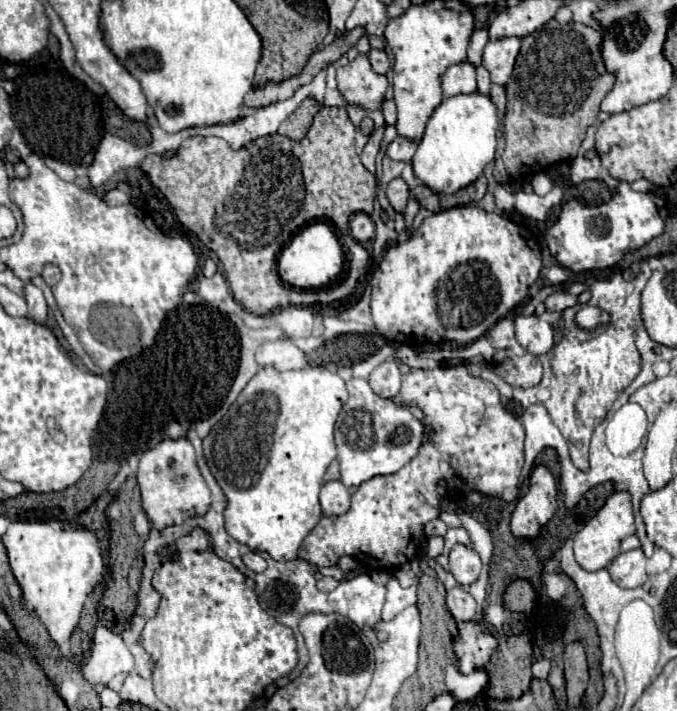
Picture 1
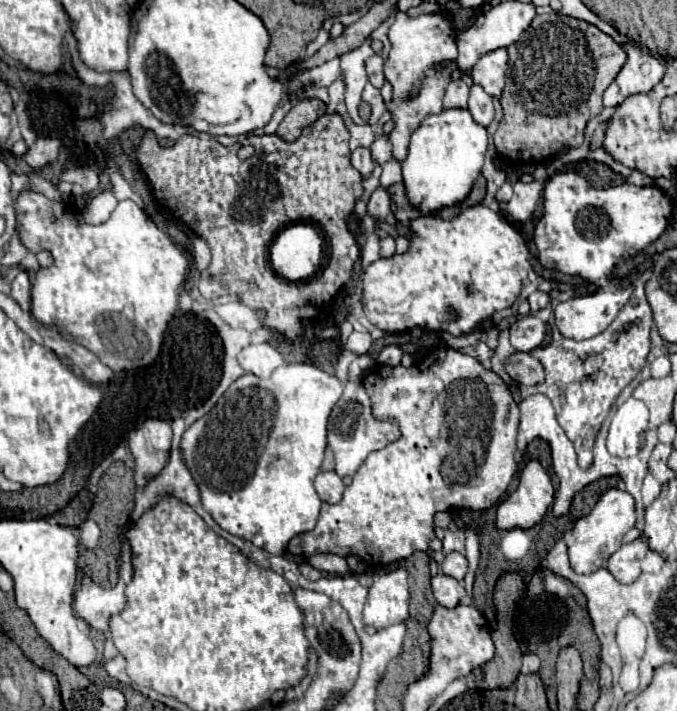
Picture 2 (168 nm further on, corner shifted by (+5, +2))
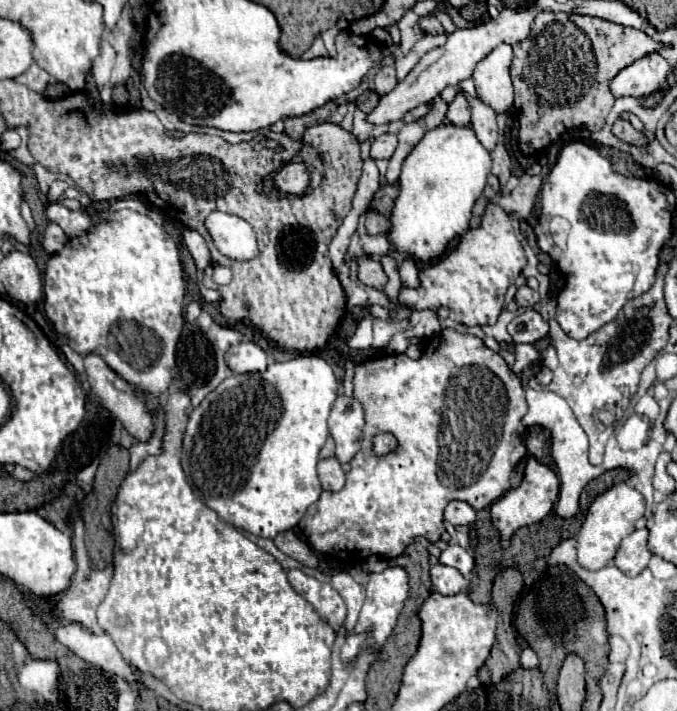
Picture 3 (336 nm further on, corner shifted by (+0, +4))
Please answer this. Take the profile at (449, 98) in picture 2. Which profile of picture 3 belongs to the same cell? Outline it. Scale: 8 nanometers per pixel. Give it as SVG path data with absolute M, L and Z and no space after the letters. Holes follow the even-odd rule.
M457 94L447 110L447 124L455 124L459 128L469 128L471 124L471 106L465 94Z

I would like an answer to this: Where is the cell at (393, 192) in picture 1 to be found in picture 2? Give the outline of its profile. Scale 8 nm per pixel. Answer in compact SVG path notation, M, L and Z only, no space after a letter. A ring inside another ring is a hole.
M378 186L374 190L374 194L368 202L368 214L372 214L376 220L382 220L382 222L388 222L388 224L396 222L392 208L390 208L390 192L384 186Z

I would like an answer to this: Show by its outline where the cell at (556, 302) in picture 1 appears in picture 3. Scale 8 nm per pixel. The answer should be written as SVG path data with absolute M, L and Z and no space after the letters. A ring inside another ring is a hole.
M521 286L521 288L517 288L517 292L515 292L515 302L517 302L517 306L519 308L533 308L533 304L537 304L537 300L539 300L539 296L537 296L537 292L535 290L531 290L529 286Z

